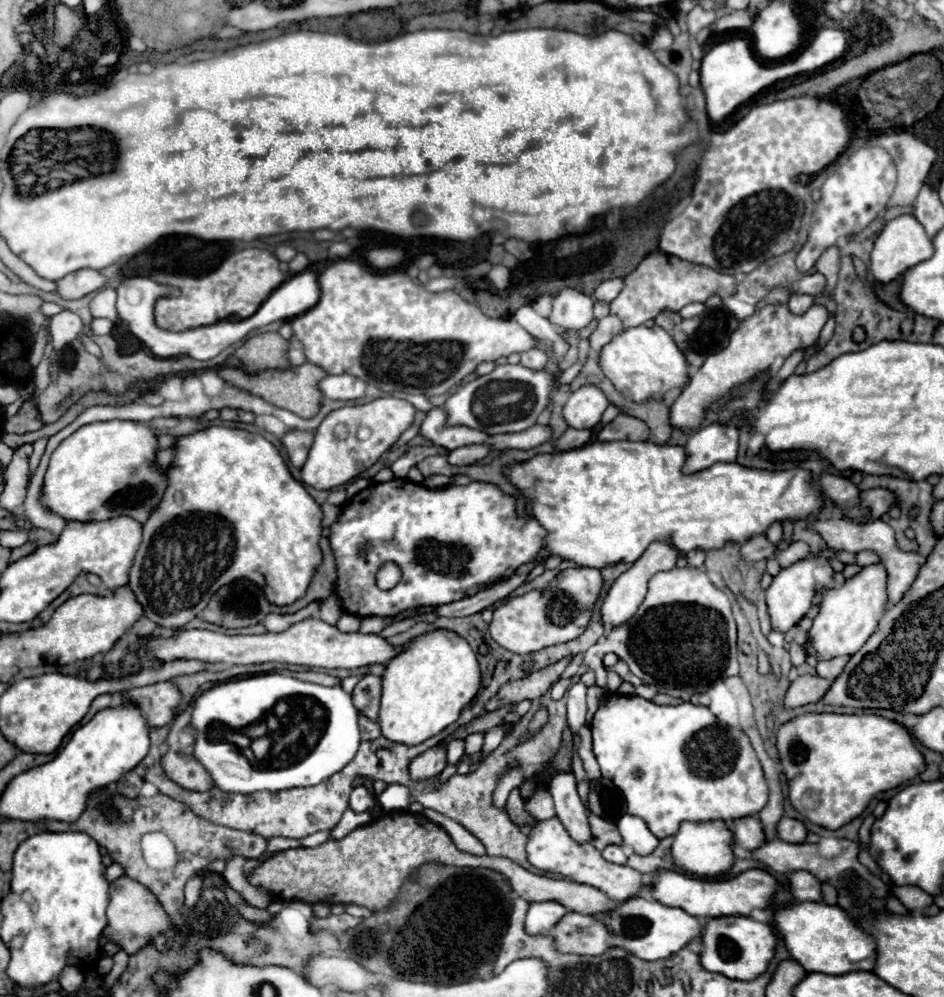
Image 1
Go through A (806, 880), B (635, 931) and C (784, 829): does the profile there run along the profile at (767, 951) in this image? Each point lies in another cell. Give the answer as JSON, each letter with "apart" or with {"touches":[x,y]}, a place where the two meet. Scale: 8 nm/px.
{"A":"apart","B":{"touches":[702,929]},"C":"apart"}

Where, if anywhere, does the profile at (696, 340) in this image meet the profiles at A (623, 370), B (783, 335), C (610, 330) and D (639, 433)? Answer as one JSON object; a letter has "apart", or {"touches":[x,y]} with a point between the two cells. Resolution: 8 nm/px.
{"A":{"touches":[680,349]},"B":{"touches":[724,347]},"C":"apart","D":"apart"}

